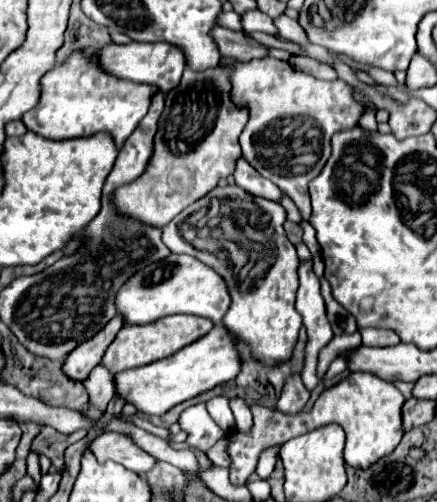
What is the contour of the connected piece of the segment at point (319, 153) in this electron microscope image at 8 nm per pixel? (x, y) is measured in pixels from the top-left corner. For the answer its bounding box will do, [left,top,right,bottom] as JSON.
[232,58,364,220]

